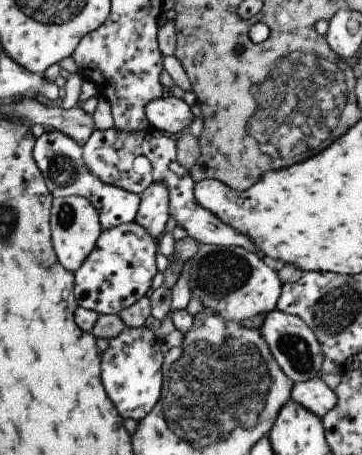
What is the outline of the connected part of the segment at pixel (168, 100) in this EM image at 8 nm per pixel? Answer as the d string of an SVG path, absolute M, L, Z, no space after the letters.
M169 92L149 103L145 115L151 127L175 137L186 131L194 118L191 107L183 98L177 98Z

